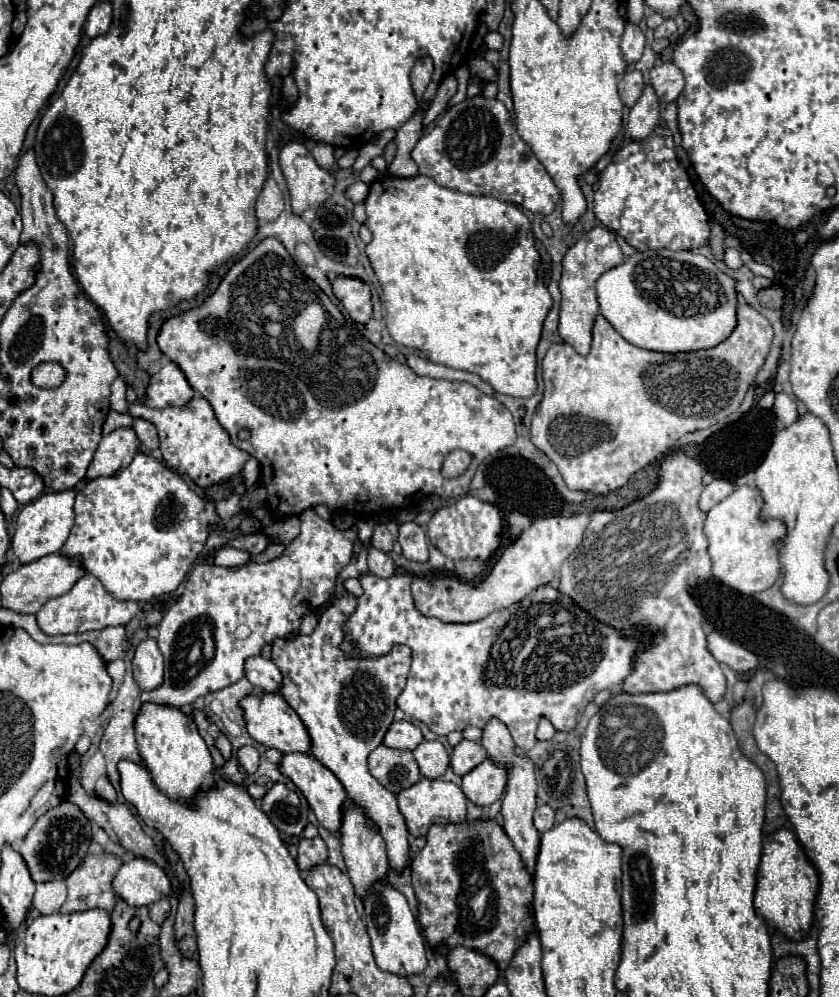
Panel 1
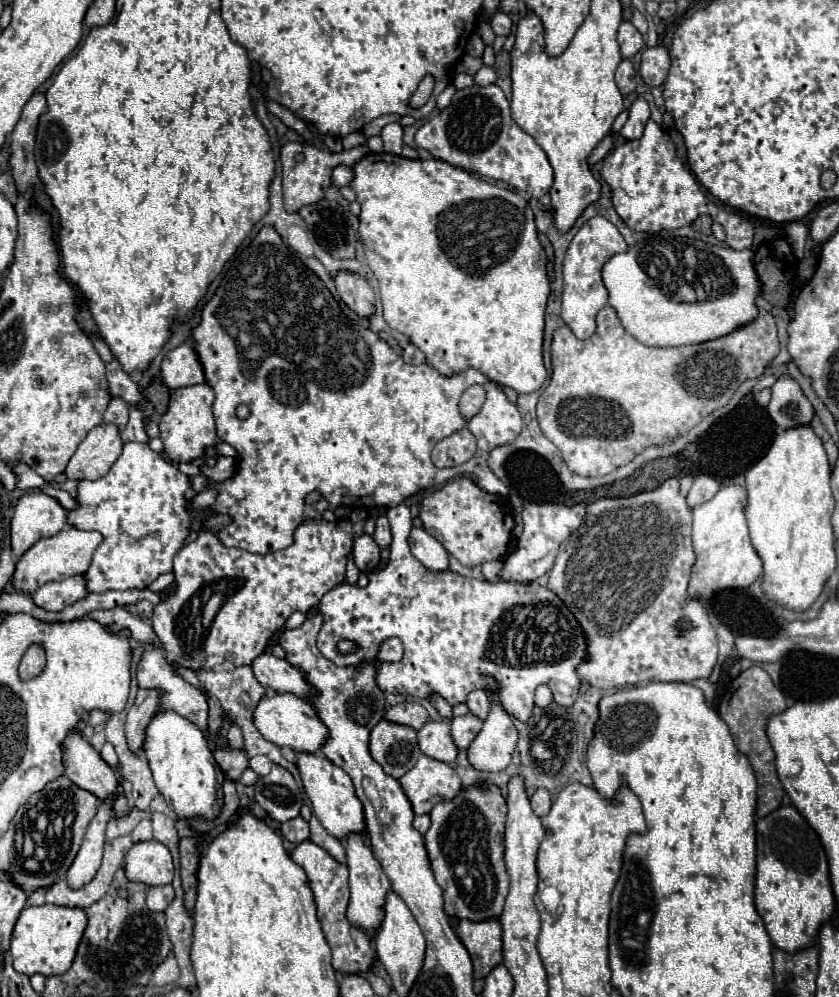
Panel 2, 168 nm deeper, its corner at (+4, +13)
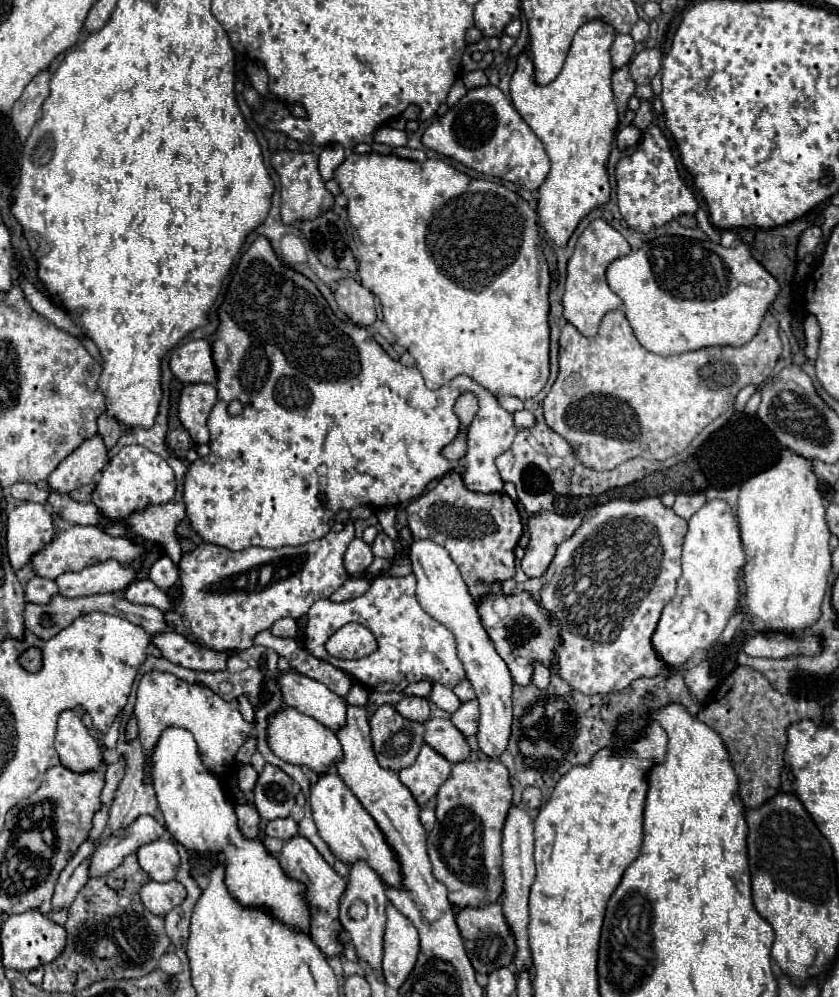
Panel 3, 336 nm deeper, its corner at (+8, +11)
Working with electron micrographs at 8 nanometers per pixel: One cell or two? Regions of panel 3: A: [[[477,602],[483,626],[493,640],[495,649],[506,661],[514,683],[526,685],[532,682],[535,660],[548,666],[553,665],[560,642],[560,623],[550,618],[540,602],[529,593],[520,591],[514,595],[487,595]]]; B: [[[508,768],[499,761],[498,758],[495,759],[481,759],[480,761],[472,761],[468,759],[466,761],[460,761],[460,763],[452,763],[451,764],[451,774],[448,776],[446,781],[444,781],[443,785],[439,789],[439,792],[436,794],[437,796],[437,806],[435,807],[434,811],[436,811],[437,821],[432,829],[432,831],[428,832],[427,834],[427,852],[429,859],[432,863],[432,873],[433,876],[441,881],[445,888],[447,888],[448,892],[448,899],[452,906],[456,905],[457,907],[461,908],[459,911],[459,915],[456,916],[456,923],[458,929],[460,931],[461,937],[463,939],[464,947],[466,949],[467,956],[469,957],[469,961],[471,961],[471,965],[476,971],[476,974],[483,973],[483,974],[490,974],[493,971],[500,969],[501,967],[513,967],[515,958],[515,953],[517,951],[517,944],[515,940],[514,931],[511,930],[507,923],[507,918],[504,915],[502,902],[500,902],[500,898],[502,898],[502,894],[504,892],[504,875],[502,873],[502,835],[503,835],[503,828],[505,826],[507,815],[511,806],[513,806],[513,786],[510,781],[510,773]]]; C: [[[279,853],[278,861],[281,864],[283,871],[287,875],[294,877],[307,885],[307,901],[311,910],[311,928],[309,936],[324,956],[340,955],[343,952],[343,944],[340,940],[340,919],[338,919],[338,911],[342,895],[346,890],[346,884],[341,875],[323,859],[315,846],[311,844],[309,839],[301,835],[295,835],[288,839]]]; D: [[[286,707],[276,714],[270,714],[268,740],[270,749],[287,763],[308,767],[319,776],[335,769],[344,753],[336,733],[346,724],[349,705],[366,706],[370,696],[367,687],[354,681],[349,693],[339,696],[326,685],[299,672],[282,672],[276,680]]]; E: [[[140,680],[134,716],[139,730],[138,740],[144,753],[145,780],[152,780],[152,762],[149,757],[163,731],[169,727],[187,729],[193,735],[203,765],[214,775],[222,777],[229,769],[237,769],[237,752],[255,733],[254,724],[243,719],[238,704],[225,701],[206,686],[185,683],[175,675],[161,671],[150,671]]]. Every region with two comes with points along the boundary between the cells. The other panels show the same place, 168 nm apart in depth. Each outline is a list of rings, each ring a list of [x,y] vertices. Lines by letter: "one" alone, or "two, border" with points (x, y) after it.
A: one
B: two, border (499, 900), (494, 900), (483, 906), (465, 906), (461, 909)
C: one
D: two, border (286, 706), (292, 706), (304, 714), (315, 718), (335, 733)
E: one

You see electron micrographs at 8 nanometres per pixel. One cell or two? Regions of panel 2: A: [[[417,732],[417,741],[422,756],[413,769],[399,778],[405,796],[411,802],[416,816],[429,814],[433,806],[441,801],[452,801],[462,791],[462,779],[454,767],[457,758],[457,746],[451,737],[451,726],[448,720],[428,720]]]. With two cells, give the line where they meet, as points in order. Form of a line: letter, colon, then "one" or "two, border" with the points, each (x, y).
A: two, border (422, 755), (424, 754), (436, 760), (447, 762), (453, 766)

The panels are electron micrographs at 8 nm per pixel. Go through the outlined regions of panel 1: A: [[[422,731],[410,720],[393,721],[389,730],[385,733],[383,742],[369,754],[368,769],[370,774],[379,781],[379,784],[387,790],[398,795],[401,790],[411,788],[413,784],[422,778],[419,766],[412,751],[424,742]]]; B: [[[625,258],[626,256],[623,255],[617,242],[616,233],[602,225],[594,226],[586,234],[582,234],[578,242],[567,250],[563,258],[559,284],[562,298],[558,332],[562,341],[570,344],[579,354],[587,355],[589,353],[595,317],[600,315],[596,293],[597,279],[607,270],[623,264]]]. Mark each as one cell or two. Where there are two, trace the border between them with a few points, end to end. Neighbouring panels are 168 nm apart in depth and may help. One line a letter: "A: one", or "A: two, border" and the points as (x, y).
A: two, border (382, 743), (390, 747), (409, 749), (411, 751)
B: one

